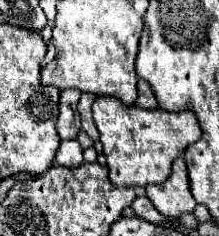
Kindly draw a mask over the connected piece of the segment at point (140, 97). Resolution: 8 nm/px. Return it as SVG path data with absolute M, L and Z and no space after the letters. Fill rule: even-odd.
M139 78L137 82L137 100L135 100L135 106L139 108L157 108L157 100L155 100L155 94L151 92L149 84L145 80Z

